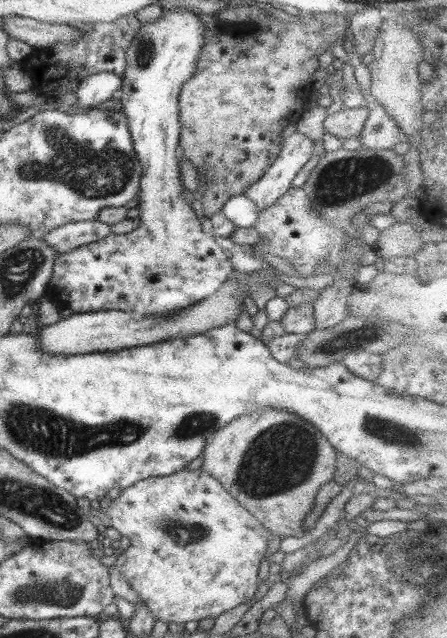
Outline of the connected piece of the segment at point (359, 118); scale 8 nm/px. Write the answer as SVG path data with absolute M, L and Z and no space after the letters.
M366 106L342 107L324 118L324 133L337 139L359 138L368 115Z

